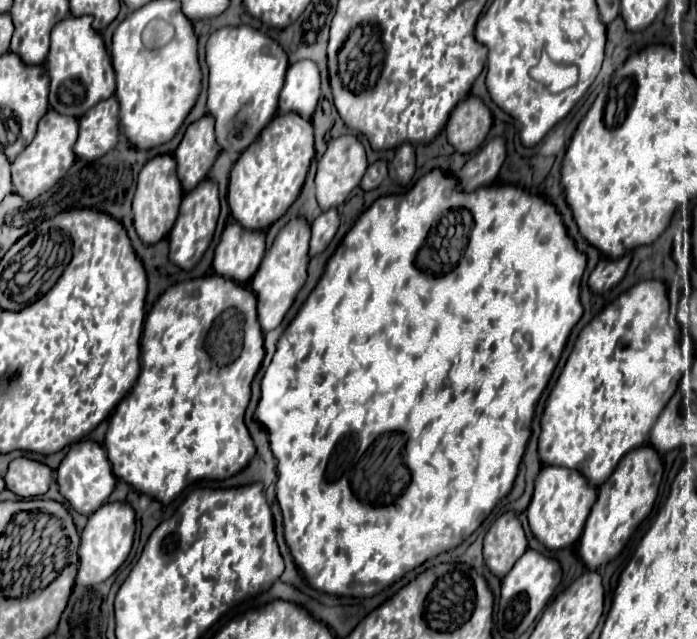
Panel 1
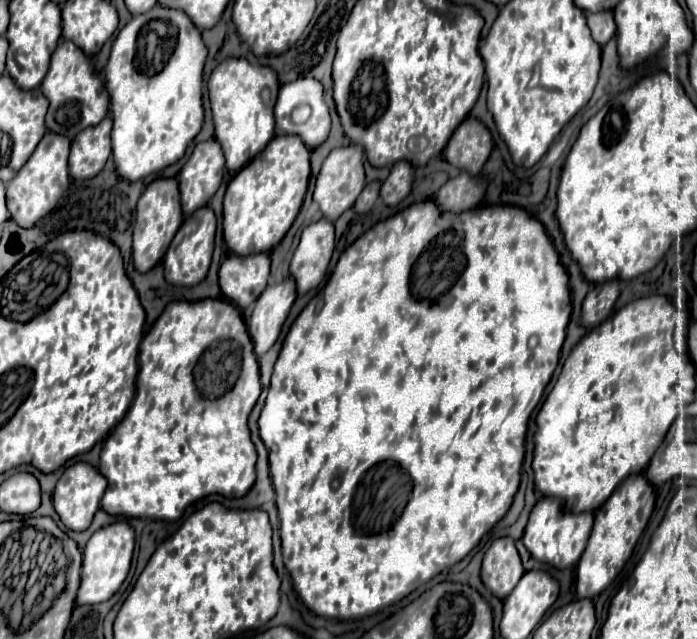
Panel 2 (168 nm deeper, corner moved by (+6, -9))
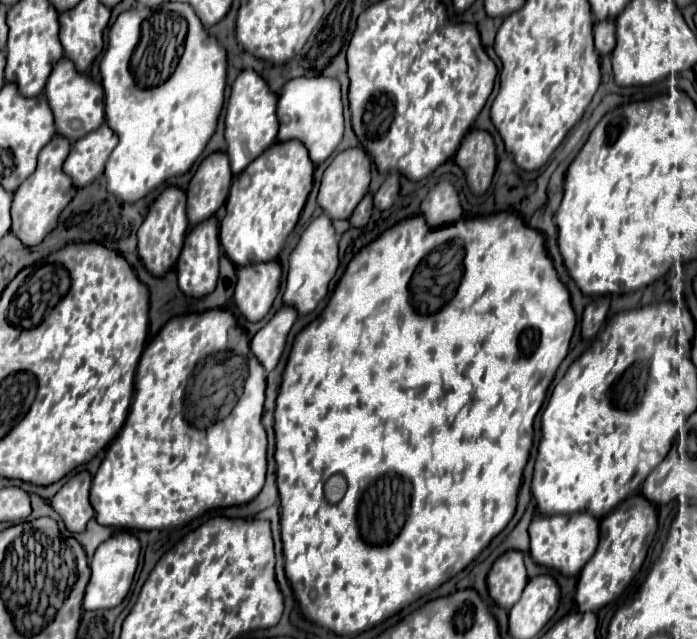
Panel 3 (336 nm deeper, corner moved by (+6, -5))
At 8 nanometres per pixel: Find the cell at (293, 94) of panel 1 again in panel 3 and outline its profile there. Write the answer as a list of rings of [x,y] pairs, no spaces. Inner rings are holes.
[[[298,77],[288,81],[278,97],[278,141],[300,141],[314,165],[324,163],[344,137],[344,105],[340,83],[332,77]]]

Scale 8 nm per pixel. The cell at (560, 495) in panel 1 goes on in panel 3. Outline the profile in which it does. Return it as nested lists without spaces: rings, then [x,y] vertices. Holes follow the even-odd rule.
[[[576,513],[572,517],[548,517],[548,521],[536,515],[530,525],[530,555],[542,567],[556,569],[566,577],[578,577],[582,567],[596,553],[598,527],[600,521],[588,513]]]

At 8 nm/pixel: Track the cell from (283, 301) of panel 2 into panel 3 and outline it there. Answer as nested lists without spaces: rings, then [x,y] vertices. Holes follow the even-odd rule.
[[[282,307],[274,315],[274,319],[270,319],[250,341],[252,353],[266,371],[276,369],[294,321],[296,321],[296,313],[292,313],[292,309],[288,307]]]

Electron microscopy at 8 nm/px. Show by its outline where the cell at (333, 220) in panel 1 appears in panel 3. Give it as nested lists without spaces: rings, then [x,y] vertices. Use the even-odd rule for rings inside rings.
[[[320,215],[314,219],[306,231],[302,233],[296,249],[290,255],[290,271],[288,271],[288,281],[286,281],[286,291],[284,291],[284,303],[300,315],[312,313],[320,301],[326,299],[328,295],[328,285],[332,277],[336,275],[338,269],[338,239],[336,231],[326,215]]]

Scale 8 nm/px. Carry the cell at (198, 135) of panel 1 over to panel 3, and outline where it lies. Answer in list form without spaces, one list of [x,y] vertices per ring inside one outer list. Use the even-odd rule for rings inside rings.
[[[212,153],[206,157],[188,185],[188,221],[190,227],[210,219],[226,201],[232,183],[228,155]]]

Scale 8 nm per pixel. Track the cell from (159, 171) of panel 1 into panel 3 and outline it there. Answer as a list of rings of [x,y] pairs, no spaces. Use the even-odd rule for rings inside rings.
[[[168,187],[162,195],[150,205],[148,215],[138,229],[138,255],[154,277],[164,277],[178,261],[184,237],[188,233],[188,217],[186,217],[186,193],[176,187]]]

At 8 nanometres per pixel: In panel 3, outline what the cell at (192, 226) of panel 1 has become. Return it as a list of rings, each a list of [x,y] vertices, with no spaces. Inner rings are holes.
[[[210,217],[208,221],[202,221],[192,229],[184,241],[184,249],[180,255],[180,261],[176,265],[178,271],[178,285],[184,295],[200,299],[210,295],[216,289],[218,273],[220,273],[220,239],[218,239],[218,221],[216,217]]]

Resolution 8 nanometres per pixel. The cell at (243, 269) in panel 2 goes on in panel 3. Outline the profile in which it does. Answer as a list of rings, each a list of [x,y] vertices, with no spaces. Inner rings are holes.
[[[278,261],[238,267],[234,303],[248,321],[258,323],[268,315],[278,295],[280,279],[282,267]]]

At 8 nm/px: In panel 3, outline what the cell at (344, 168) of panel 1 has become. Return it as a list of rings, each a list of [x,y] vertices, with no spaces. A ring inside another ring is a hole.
[[[362,147],[346,149],[346,151],[342,151],[340,155],[334,157],[330,167],[324,171],[322,185],[320,185],[320,191],[318,191],[318,205],[322,207],[322,211],[330,219],[348,219],[352,215],[356,205],[368,193],[370,169],[372,169],[372,161]]]

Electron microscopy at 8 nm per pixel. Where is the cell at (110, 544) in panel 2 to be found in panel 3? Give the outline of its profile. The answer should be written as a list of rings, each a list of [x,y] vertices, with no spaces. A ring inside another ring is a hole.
[[[118,531],[108,541],[104,541],[96,549],[96,553],[90,561],[92,577],[90,577],[86,595],[84,595],[84,609],[86,611],[98,611],[98,609],[118,607],[132,587],[132,579],[134,579],[134,573],[138,567],[138,559],[140,559],[140,541],[132,533]]]

